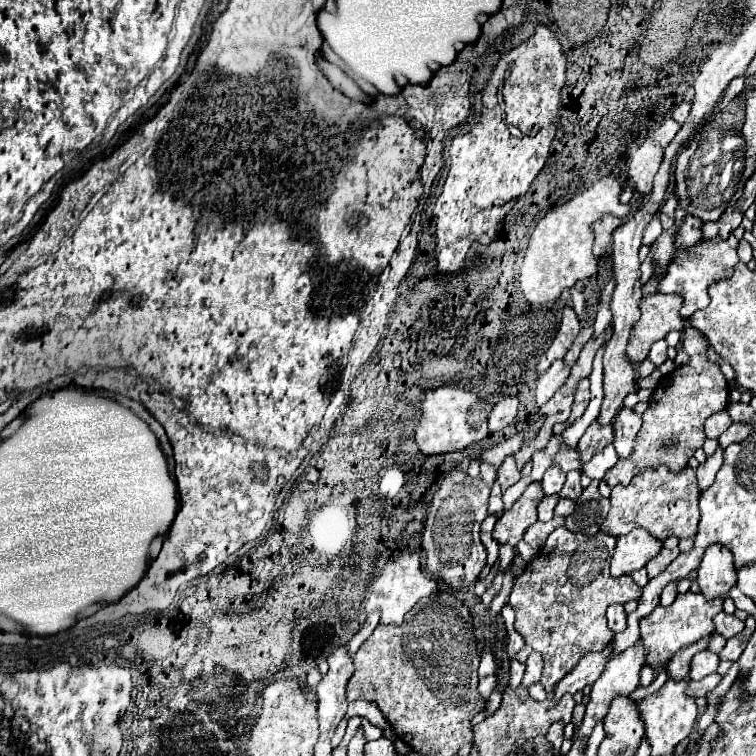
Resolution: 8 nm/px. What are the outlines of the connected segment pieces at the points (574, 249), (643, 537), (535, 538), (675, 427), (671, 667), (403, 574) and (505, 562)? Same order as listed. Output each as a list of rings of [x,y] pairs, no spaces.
[[[613,177],[599,179],[587,191],[575,195],[561,207],[551,209],[535,227],[529,239],[529,247],[525,251],[525,259],[521,265],[521,291],[529,303],[549,303],[557,301],[559,295],[573,287],[577,281],[587,279],[597,273],[599,261],[593,257],[593,233],[591,223],[599,221],[599,217],[611,213],[616,217],[625,217],[631,211],[630,205],[622,205],[619,201],[621,187]]]
[[[633,529],[629,535],[617,539],[615,555],[611,559],[611,575],[629,575],[637,569],[643,569],[647,561],[659,555],[663,549],[663,541],[651,537],[645,529]]]
[[[553,517],[553,519],[547,521],[547,523],[537,521],[537,523],[533,523],[533,525],[525,531],[525,537],[523,537],[523,539],[525,539],[531,547],[539,549],[539,547],[543,547],[545,539],[547,539],[557,527],[561,527],[563,523],[565,523],[565,517]]]
[[[695,329],[683,331],[682,350],[691,357],[691,361],[677,367],[673,373],[661,377],[659,387],[655,387],[653,391],[649,409],[643,413],[643,427],[635,439],[631,455],[627,459],[621,459],[613,469],[609,469],[603,479],[609,487],[629,485],[631,479],[643,473],[647,467],[655,469],[659,465],[667,465],[669,469],[679,473],[679,469],[683,471],[683,467],[687,467],[695,451],[703,447],[705,419],[723,409],[729,397],[729,389],[725,387],[725,375],[719,371],[717,365],[707,361],[708,345],[708,339]]]
[[[705,637],[703,641],[697,641],[695,645],[679,649],[679,653],[675,653],[675,657],[667,665],[667,677],[673,681],[681,681],[683,677],[687,677],[689,675],[689,663],[691,663],[693,655],[707,649],[707,641],[709,641],[709,637]]]
[[[403,551],[399,553],[393,561],[387,563],[387,567],[383,569],[381,577],[373,583],[373,591],[367,599],[367,613],[379,609],[381,611],[381,623],[391,623],[391,625],[401,625],[403,623],[403,615],[421,599],[421,597],[429,597],[431,593],[435,593],[439,587],[437,579],[433,575],[425,575],[421,569],[421,553],[419,551]]]
[[[501,545],[499,549],[499,569],[497,573],[505,573],[505,569],[509,567],[509,563],[513,561],[513,555],[515,555],[515,549],[511,545]]]

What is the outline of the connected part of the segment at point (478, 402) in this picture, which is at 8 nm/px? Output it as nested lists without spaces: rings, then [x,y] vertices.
[[[443,385],[433,391],[427,391],[425,399],[421,403],[421,419],[415,427],[415,443],[423,455],[441,455],[441,453],[449,453],[449,451],[463,451],[471,443],[477,443],[489,435],[489,429],[487,429],[489,413],[491,413],[491,405],[485,399],[481,399],[479,395],[475,395],[473,391],[465,391],[465,389],[451,387],[451,385]]]

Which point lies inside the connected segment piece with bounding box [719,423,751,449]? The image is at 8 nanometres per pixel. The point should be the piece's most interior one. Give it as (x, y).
(737, 432)

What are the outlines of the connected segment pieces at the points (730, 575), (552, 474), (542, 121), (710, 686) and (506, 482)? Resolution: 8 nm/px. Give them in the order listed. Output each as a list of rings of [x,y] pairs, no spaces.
[[[711,545],[711,549],[707,549],[703,555],[701,567],[697,571],[697,583],[699,591],[707,599],[723,599],[737,583],[737,571],[731,565],[731,553],[727,553],[727,549],[721,545]]]
[[[549,467],[541,479],[541,489],[545,495],[559,493],[565,483],[565,473],[559,467]]]
[[[537,25],[535,35],[523,41],[521,45],[513,47],[509,53],[509,69],[505,73],[505,85],[503,85],[503,101],[505,101],[505,113],[507,123],[517,127],[521,133],[531,133],[535,125],[557,125],[561,115],[561,89],[567,81],[567,59],[563,53],[563,47],[555,33],[545,27]]]
[[[711,673],[711,675],[707,675],[701,681],[689,681],[687,695],[689,697],[707,697],[719,685],[719,681],[721,681],[719,673]]]
[[[507,457],[507,459],[503,461],[503,465],[499,467],[499,477],[497,477],[501,489],[503,489],[503,491],[509,489],[509,487],[511,487],[513,483],[517,483],[519,479],[521,479],[521,471],[517,469],[515,459],[513,459],[513,457]]]

